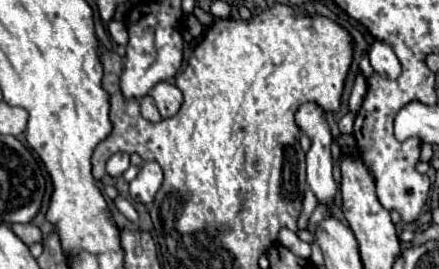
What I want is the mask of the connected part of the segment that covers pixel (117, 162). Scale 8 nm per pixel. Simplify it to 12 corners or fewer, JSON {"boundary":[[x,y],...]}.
{"boundary":[[128,152],[114,154],[106,172],[110,176],[120,176],[130,166]]}

